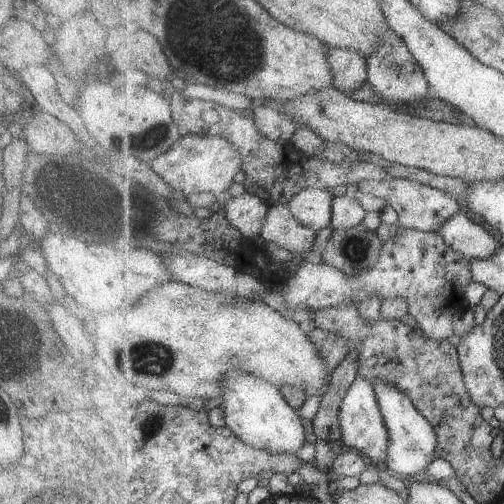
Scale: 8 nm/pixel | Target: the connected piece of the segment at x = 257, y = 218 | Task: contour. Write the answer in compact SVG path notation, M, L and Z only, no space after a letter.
M245 192L241 196L229 199L223 210L228 222L241 236L255 240L262 234L270 206L257 196Z

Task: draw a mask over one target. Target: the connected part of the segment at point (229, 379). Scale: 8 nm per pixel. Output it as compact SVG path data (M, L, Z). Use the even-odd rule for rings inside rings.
M242 370L232 371L230 375L226 376L226 379L222 380L222 394L219 396L225 398L224 403L221 404L225 426L240 440L245 441L246 444L279 455L295 455L295 452L303 446L303 442L305 442L305 428L301 424L298 410L295 410L293 406L289 406L289 402L279 392L279 387L265 378Z

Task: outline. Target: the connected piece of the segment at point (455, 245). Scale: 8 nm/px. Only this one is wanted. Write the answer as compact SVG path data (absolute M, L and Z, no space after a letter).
M462 211L449 218L435 233L463 257L487 259L502 247L503 243L497 242L497 238L486 229L481 224L475 224L471 218L467 219L467 214Z

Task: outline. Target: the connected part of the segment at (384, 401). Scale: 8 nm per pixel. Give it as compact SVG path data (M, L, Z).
M379 374L374 376L373 382L389 438L388 456L384 467L404 481L420 479L436 460L438 437L435 427L416 408L414 401L401 386L387 383L379 378Z

